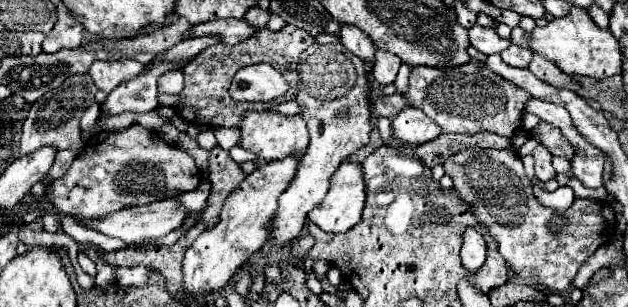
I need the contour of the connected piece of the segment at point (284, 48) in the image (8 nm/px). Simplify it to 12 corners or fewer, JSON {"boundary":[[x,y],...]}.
{"boundary":[[288,24],[238,46],[208,46],[182,68],[178,114],[234,128],[256,106],[234,102],[240,68],[294,72],[316,38]]}

